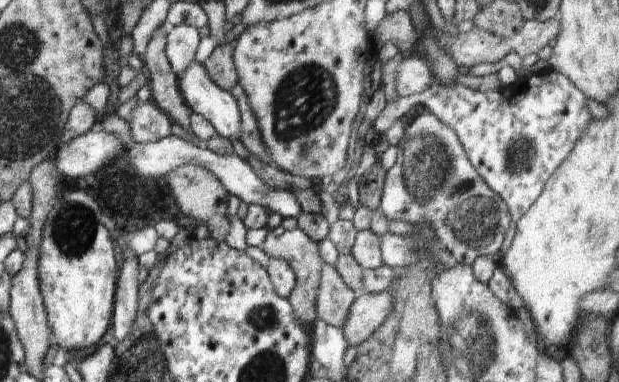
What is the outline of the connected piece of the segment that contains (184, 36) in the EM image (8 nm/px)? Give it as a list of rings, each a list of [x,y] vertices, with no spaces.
[[[177,25],[169,28],[166,34],[165,52],[177,76],[183,74],[185,67],[194,60],[201,38],[198,30],[191,25]]]

